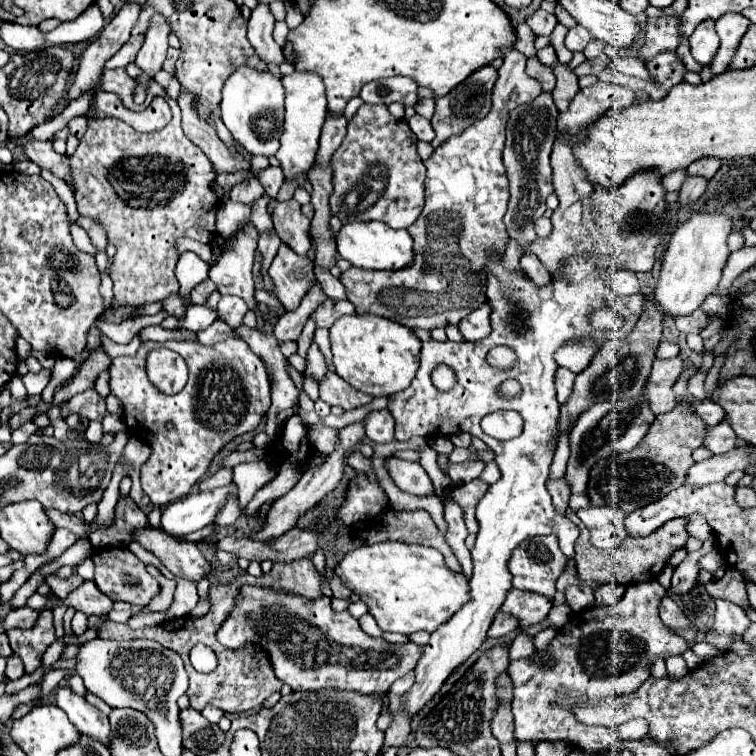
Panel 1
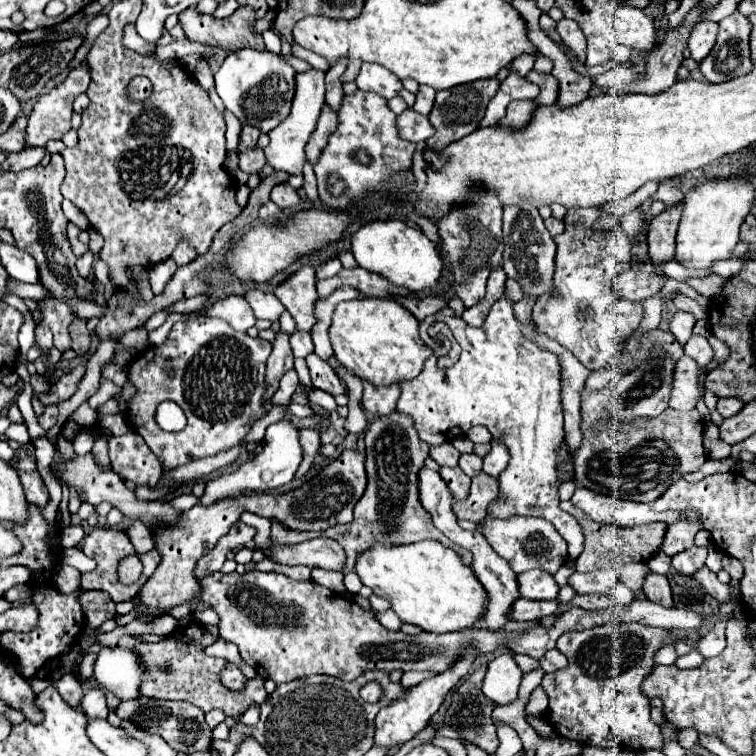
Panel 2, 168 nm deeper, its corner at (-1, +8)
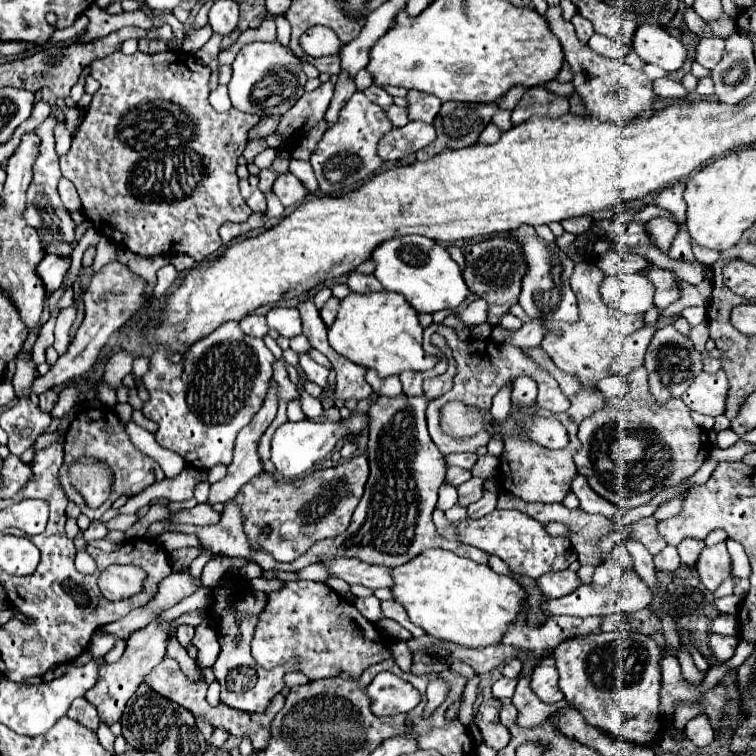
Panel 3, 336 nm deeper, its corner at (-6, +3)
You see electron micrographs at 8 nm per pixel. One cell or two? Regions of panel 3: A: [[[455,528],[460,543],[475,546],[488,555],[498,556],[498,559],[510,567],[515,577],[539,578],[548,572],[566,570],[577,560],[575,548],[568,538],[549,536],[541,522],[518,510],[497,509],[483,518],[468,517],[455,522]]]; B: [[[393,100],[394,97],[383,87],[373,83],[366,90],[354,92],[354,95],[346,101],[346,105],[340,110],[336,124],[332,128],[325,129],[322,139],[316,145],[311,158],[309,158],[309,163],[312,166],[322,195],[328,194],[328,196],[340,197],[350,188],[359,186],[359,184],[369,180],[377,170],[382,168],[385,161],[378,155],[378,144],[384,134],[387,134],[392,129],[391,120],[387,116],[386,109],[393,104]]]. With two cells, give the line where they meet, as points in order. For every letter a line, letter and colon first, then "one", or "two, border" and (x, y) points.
A: one
B: two, border (363, 90), (363, 93), (369, 99), (385, 109)

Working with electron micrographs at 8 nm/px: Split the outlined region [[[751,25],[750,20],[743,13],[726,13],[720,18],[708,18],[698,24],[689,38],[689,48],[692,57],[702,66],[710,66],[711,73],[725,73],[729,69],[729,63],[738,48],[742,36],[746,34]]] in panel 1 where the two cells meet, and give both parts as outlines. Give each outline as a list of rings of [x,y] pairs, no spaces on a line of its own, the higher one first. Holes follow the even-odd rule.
[[[726,13],[715,20],[720,46],[709,65],[714,76],[725,73],[729,69],[734,52],[750,25],[750,20],[743,13]]]
[[[708,18],[701,21],[689,38],[691,55],[702,66],[711,65],[720,46],[715,20]]]

